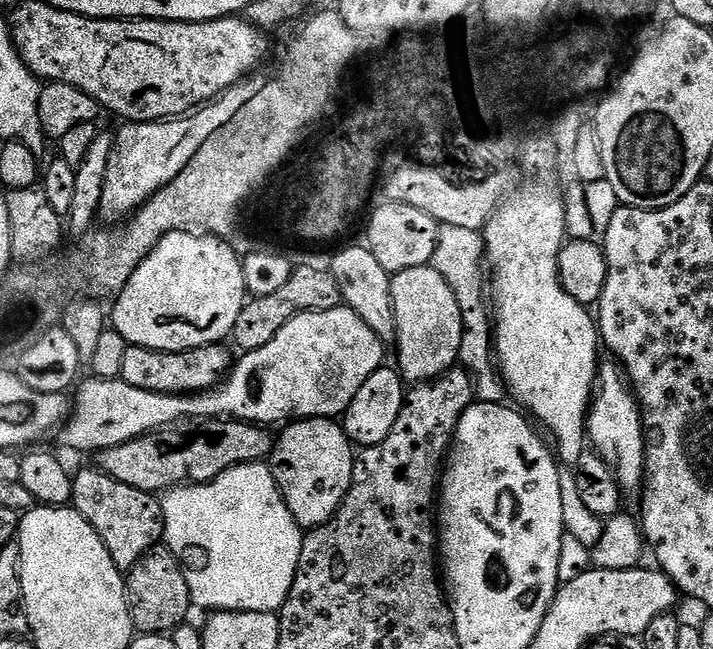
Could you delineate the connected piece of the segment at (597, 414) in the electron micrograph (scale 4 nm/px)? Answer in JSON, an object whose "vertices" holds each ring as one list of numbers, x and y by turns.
{"vertices":[[603,361,597,371,597,386,589,405,586,434,587,437,589,434,597,455,611,466,621,487,637,489,643,483,644,476,644,428,639,404,621,367,615,361,609,361]]}

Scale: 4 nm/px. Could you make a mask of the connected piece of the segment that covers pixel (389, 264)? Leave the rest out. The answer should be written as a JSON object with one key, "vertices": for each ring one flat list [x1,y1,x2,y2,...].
{"vertices":[[380,202,368,220,366,246,382,270,395,274,402,270,414,270,418,266,429,266,434,258,434,246,438,246,440,225,430,214,409,204]]}

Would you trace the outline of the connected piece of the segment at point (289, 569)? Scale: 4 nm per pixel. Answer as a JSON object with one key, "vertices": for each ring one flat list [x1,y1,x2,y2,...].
{"vertices":[[267,463,239,464,214,478,209,484,185,484,178,488,169,488,163,493,164,506,164,538,163,543,178,558,182,566,182,574,186,574,186,586,190,586,192,603,197,609,208,608,209,613,214,612,274,612,279,613,281,606,286,602,290,594,290,586,296,577,298,570,298,558,302,554,305,533,296,519,290,514,282,494,272,477,271,467]]}

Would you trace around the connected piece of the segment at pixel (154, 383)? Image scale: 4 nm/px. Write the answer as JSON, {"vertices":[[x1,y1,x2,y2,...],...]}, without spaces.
{"vertices":[[219,343,191,348,185,352,163,352,134,344,126,350,119,379,125,380,130,386,138,386,138,390,175,396,190,392,207,392,223,381,234,363,234,356,231,356,224,347,223,343]]}

